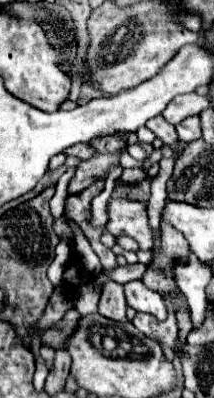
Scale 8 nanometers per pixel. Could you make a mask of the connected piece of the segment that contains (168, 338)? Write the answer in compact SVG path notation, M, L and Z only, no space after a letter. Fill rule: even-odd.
M166 297L164 299L166 307L168 307L168 319L166 321L158 321L154 319L152 315L146 315L146 313L136 313L134 317L134 327L140 329L144 335L148 335L150 339L166 345L166 347L172 347L178 339L178 325L176 325L176 313L174 313L174 305L172 305L172 299Z

